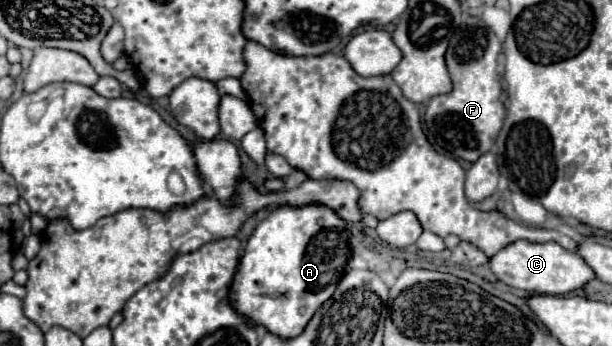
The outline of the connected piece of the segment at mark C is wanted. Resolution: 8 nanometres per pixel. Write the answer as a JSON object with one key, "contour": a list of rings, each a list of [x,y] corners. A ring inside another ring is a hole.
{"contour":[[[515,241],[513,245],[501,249],[491,259],[491,271],[509,287],[517,287],[537,295],[567,295],[577,289],[583,289],[591,279],[595,279],[593,269],[585,263],[579,253],[563,249],[559,243],[529,243]]]}

